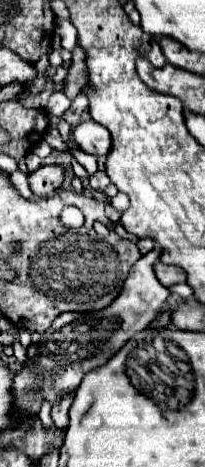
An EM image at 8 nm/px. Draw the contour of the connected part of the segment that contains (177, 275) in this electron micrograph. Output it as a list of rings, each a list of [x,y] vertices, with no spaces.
[[[156,262],[154,264],[154,272],[156,272],[156,278],[160,280],[160,284],[166,286],[166,288],[186,280],[186,272],[182,268],[178,268],[178,266],[166,266],[162,262]]]

